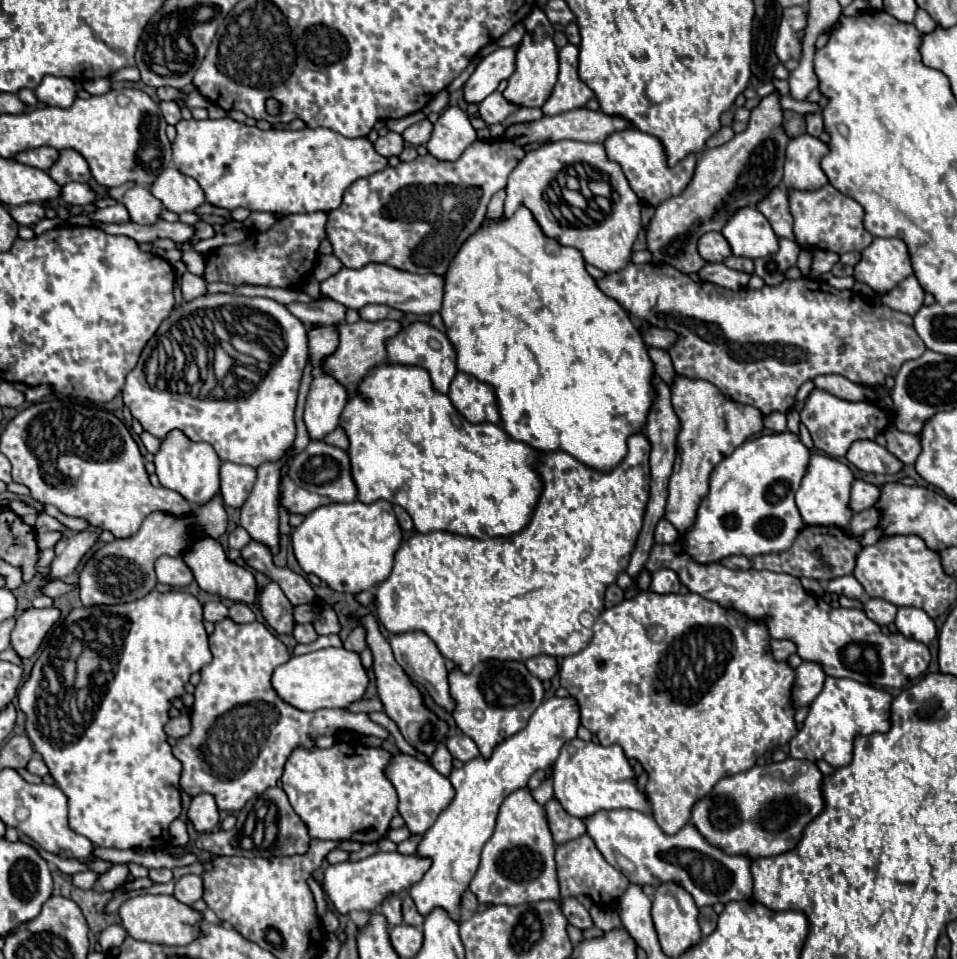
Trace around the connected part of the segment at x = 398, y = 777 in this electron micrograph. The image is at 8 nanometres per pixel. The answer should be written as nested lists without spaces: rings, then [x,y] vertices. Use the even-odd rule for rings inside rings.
[[[397,752],[391,756],[391,760],[385,768],[385,776],[391,780],[391,784],[397,790],[397,798],[399,798],[397,810],[413,834],[427,832],[433,826],[433,822],[437,820],[439,812],[443,808],[447,808],[447,804],[455,796],[451,782],[445,776],[441,776],[431,764],[427,764],[415,756],[403,754],[403,752]]]

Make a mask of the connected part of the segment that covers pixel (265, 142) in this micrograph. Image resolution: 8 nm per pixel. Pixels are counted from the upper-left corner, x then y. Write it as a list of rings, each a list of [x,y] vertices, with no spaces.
[[[231,118],[221,120],[181,120],[173,144],[173,162],[179,172],[197,180],[203,188],[207,202],[233,210],[237,206],[271,212],[271,214],[299,214],[299,212],[331,212],[339,208],[341,196],[355,180],[381,172],[389,166],[385,156],[379,156],[373,142],[367,138],[345,138],[329,128],[303,128],[303,130],[259,130],[245,126]]]

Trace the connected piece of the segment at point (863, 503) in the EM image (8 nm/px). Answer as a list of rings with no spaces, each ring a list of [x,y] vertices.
[[[855,480],[853,488],[851,488],[851,500],[849,500],[849,508],[853,514],[863,512],[867,508],[871,508],[875,504],[875,500],[879,498],[879,488],[873,484],[867,484],[863,480]]]

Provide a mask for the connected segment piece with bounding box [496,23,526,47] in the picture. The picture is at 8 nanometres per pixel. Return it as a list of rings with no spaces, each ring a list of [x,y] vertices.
[[[518,23],[513,26],[513,28],[509,30],[509,32],[504,34],[499,40],[497,40],[496,43],[498,46],[503,47],[518,45],[521,42],[525,32],[526,30],[524,25],[522,23]]]

